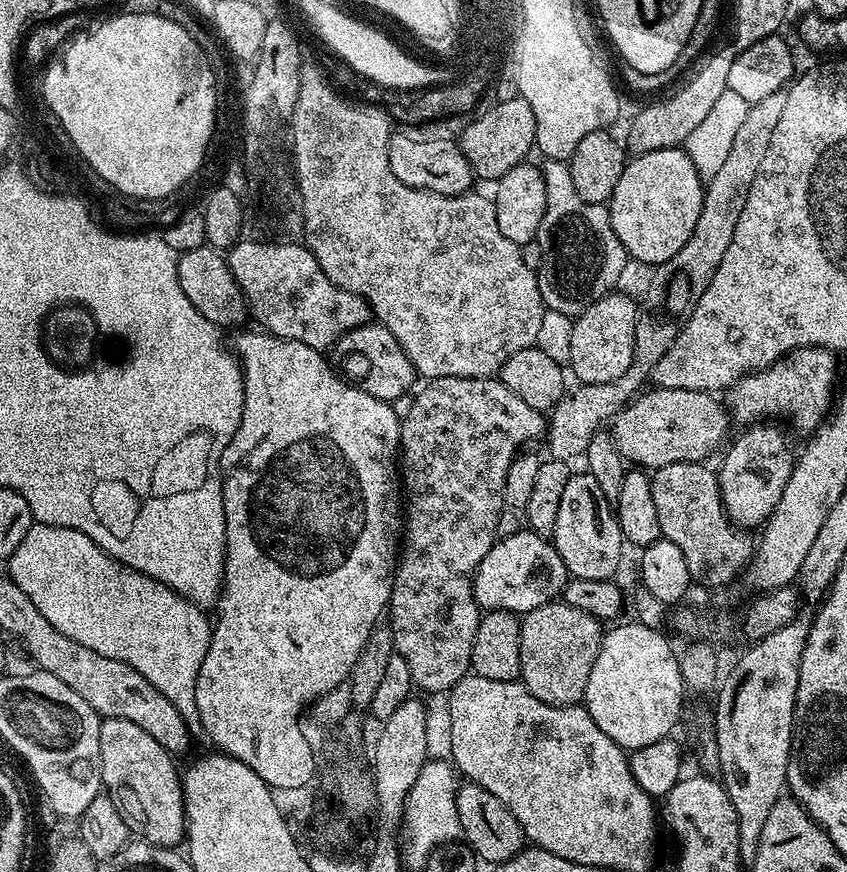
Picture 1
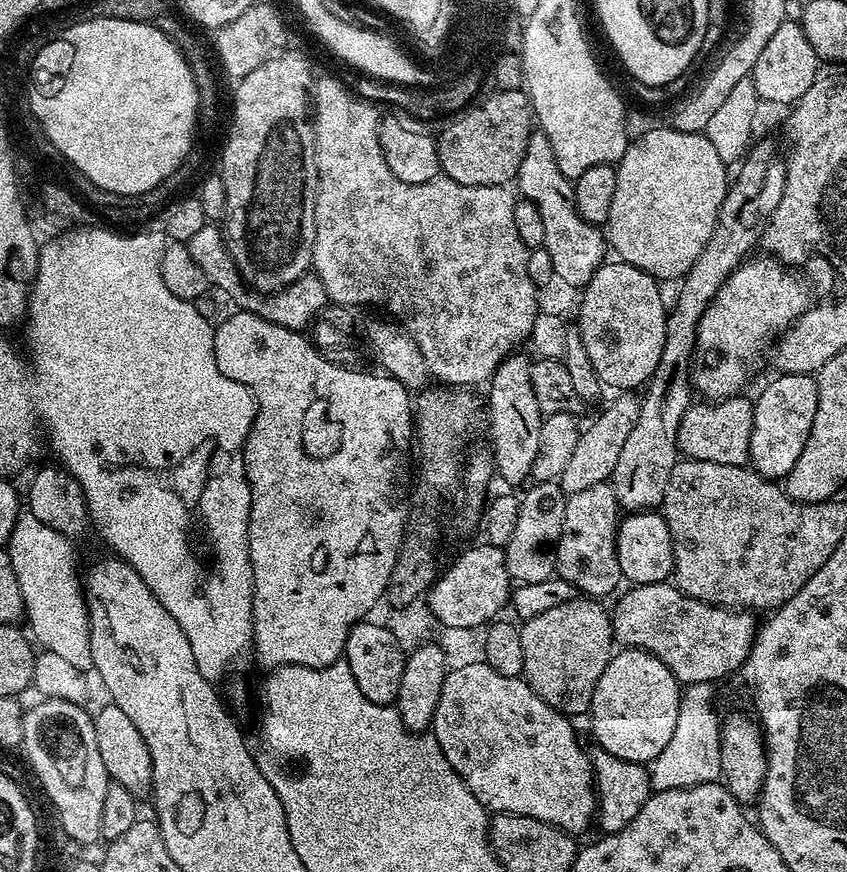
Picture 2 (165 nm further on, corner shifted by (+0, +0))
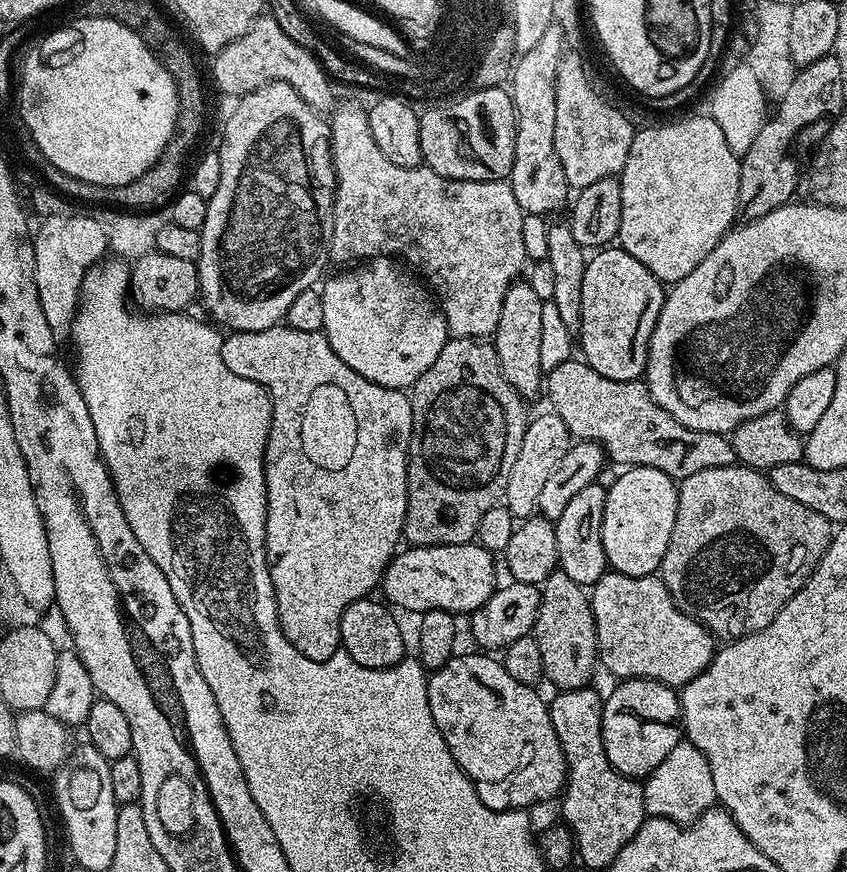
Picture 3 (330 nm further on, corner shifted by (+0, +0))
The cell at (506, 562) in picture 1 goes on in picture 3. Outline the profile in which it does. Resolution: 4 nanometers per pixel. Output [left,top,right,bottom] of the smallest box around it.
[383,542,498,614]

